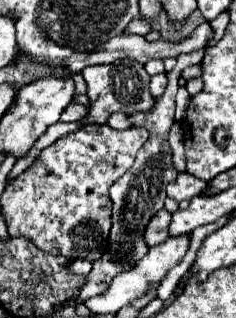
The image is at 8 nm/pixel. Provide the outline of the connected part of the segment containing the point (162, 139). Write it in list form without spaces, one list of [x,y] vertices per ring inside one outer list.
[[[192,52],[190,56],[178,56],[176,68],[172,72],[166,74],[168,83],[166,90],[160,98],[154,98],[154,108],[148,112],[134,112],[128,116],[132,126],[142,126],[150,132],[150,138],[146,140],[146,144],[138,150],[136,162],[132,164],[132,168],[118,178],[112,188],[110,188],[110,198],[114,202],[114,212],[112,212],[112,230],[110,230],[110,240],[108,240],[108,250],[104,252],[104,256],[94,262],[92,272],[86,276],[86,284],[80,290],[78,302],[96,296],[98,292],[106,290],[106,284],[110,284],[110,280],[118,274],[124,272],[126,268],[130,268],[130,264],[138,262],[142,256],[146,256],[146,242],[144,242],[144,228],[150,222],[150,218],[164,208],[164,200],[166,200],[166,186],[170,180],[174,180],[178,176],[178,172],[174,170],[172,164],[172,152],[168,146],[168,130],[175,121],[175,98],[179,89],[179,78],[184,68],[200,64],[204,56],[202,52]]]

